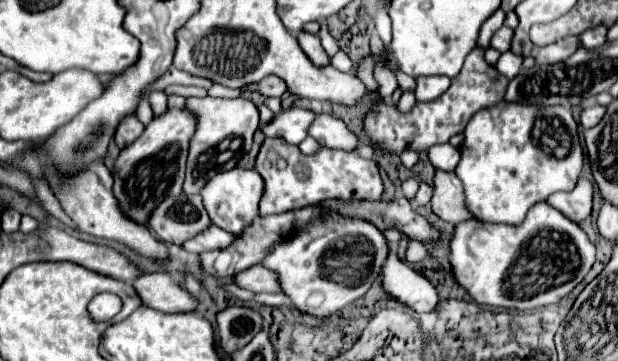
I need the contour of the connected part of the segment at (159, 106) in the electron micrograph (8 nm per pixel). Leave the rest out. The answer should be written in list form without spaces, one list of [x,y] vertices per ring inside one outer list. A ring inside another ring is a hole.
[[[153,90],[149,94],[149,104],[153,108],[153,114],[161,116],[167,110],[167,94],[163,90]]]

